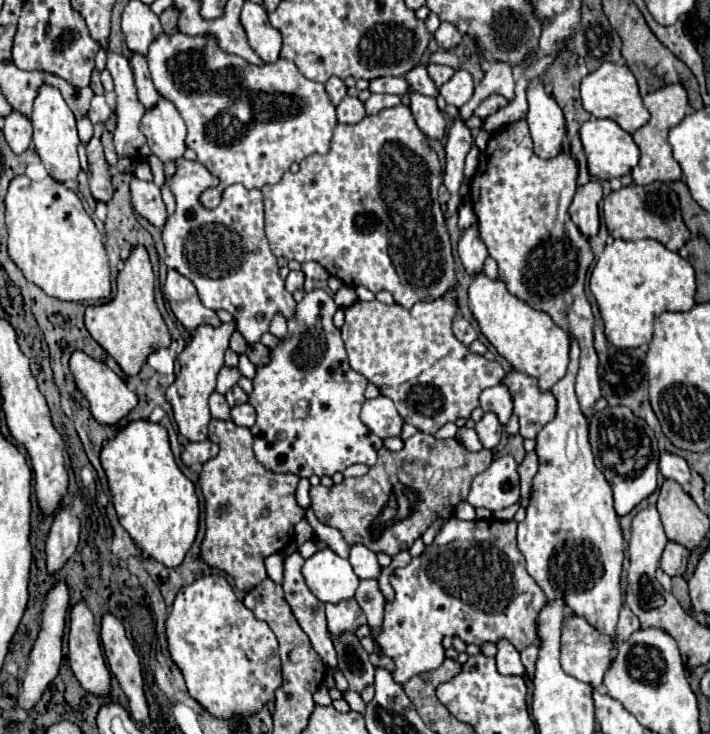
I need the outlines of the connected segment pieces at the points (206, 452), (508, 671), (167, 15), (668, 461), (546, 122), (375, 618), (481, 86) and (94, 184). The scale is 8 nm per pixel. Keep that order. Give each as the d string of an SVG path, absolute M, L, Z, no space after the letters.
M203 440L203 442L189 442L181 454L183 464L193 466L193 464L203 464L209 458L213 458L219 452L219 446L211 440Z
M507 640L497 642L497 672L505 676L525 676L525 666L521 664L519 652Z
M171 6L167 10L163 10L163 14L159 16L161 24L163 24L163 32L165 34L175 34L179 32L179 8Z
M669 452L661 454L659 470L667 480L675 480L681 486L689 484L689 480L691 480L691 472L689 472L687 462L681 456L675 456L675 454L669 454Z
M543 84L527 90L529 112L527 124L533 138L533 150L539 158L549 160L565 150L565 118L555 98L545 94Z
M361 580L354 595L357 604L367 618L367 624L371 628L371 636L375 636L381 628L383 622L383 606L385 606L385 598L379 592L377 580Z
M481 56L481 68L483 68L485 76L475 86L473 102L481 104L491 94L501 94L503 98L507 98L511 102L513 100L513 90L515 90L511 66L507 62L491 62L485 56Z
M91 138L87 144L87 160L89 160L87 180L89 180L93 198L101 202L109 202L113 196L111 174L109 174L109 164L105 162L105 156L103 156L103 146L97 138Z

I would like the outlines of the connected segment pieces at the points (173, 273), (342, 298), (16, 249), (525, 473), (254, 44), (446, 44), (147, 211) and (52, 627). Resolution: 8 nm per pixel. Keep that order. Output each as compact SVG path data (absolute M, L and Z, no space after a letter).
M169 270L165 286L163 286L163 294L165 294L173 314L177 316L177 320L189 332L193 332L197 326L203 326L203 324L205 326L221 324L217 314L201 304L195 286L185 276L181 276L177 270Z
M343 286L341 290L335 292L335 304L339 308L349 308L351 304L357 302L357 296L355 296L355 290L349 288L349 286Z
M25 174L15 176L5 196L5 222L11 260L45 294L59 300L109 298L109 260L103 236L85 212L79 196L63 182L51 176L39 182L29 180Z
M529 452L525 456L525 460L519 464L519 476L521 476L521 498L529 498L531 494L531 482L533 482L533 476L537 474L539 470L539 458L535 452Z
M245 2L241 10L241 24L247 32L249 46L263 62L275 62L281 50L281 34L267 20L267 10L261 4Z
M441 22L441 26L437 28L437 32L433 36L435 36L439 48L443 48L443 50L453 50L461 42L459 30L449 22Z
M133 176L131 180L131 206L133 210L147 218L153 226L163 226L167 220L167 210L161 200L161 190L153 182L143 182Z
M57 584L47 594L47 600L45 600L45 610L43 610L43 616L41 616L41 632L39 632L39 638L37 638L33 650L31 650L31 656L29 656L29 666L27 666L27 672L25 672L25 678L23 678L23 684L21 684L21 692L19 692L19 698L17 698L17 710L33 708L39 702L41 694L51 684L51 680L59 672L59 664L61 664L61 658L63 658L61 644L63 644L67 606L69 606L67 586L65 584Z

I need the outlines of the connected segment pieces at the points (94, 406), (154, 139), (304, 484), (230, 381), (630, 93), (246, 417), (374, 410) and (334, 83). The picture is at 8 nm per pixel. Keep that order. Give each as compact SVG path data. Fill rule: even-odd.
M75 350L71 354L69 368L71 368L71 374L75 378L77 388L89 400L89 410L91 410L91 414L93 414L93 418L97 422L101 422L101 424L117 424L129 410L133 410L137 406L135 392L131 392L127 388L127 384L107 364L103 364L99 360L93 360L91 356L87 356L81 350Z
M159 98L157 106L147 110L141 120L141 130L151 152L161 162L175 162L185 152L185 122L175 106Z
M301 478L299 480L299 486L297 486L297 504L303 506L303 508L307 508L311 504L311 500L309 500L309 488L311 488L309 480L307 478Z
M223 366L217 377L216 391L225 395L229 389L238 383L241 375L237 368Z
M603 62L599 70L595 70L589 76L583 78L581 100L583 100L583 108L591 116L609 118L609 120L617 122L629 134L633 134L635 130L639 130L643 124L649 122L649 112L643 106L643 100L639 96L637 80L627 66L619 66L619 64L613 64L613 62Z
M239 404L231 408L231 420L239 426L251 428L255 424L255 410L251 404Z
M387 396L365 400L361 410L361 420L375 436L383 440L389 436L399 436L403 426L403 418L399 416L393 400Z
M331 76L331 78L325 82L325 88L327 88L327 94L329 94L331 102L333 102L335 106L339 106L339 102L343 100L343 96L347 94L347 86L343 84L343 80L337 78L337 76Z

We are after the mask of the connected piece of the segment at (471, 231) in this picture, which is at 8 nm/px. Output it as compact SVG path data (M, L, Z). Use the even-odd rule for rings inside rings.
M473 224L469 226L461 238L459 238L459 258L469 274L477 274L483 270L485 258L487 258L487 248L483 240L479 238L479 226Z

